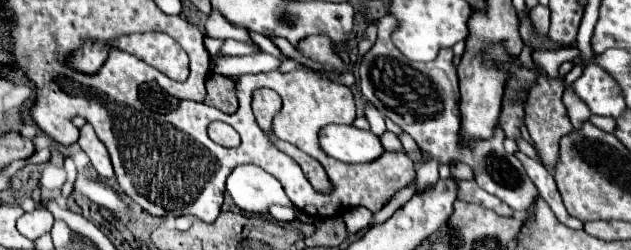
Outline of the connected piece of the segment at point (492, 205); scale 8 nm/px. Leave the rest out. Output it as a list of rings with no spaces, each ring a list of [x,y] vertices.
[[[458,180],[458,198],[464,200],[464,202],[470,202],[470,204],[478,204],[478,206],[490,208],[490,210],[494,210],[496,214],[502,214],[502,216],[512,216],[514,214],[510,206],[506,206],[502,200],[498,200],[492,194],[488,194],[486,190],[482,190],[474,180],[472,182]]]

